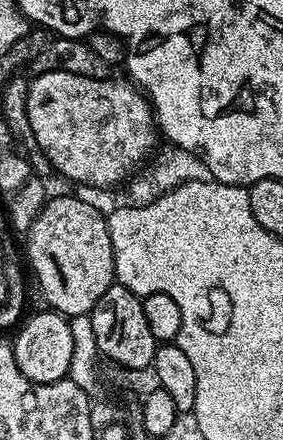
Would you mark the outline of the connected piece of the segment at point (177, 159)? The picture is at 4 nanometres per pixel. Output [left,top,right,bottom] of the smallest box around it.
[72,144,208,217]

